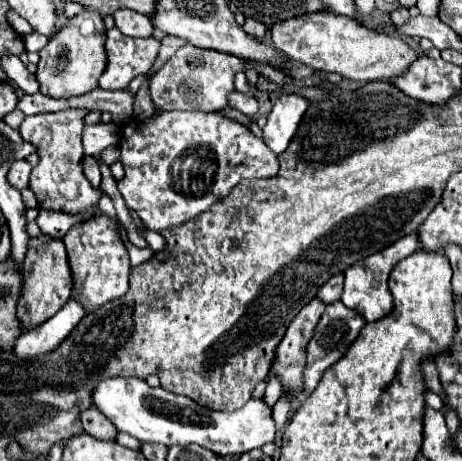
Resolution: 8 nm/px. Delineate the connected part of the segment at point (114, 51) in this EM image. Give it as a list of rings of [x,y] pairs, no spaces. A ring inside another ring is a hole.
[[[117,28],[107,30],[107,68],[99,78],[103,90],[125,90],[131,80],[151,70],[159,52],[155,38],[125,38]]]

